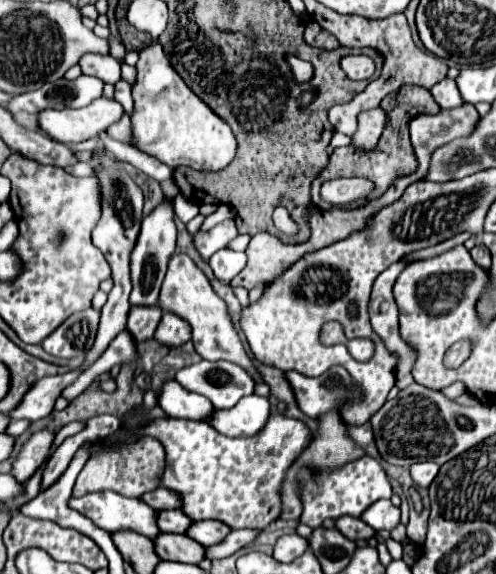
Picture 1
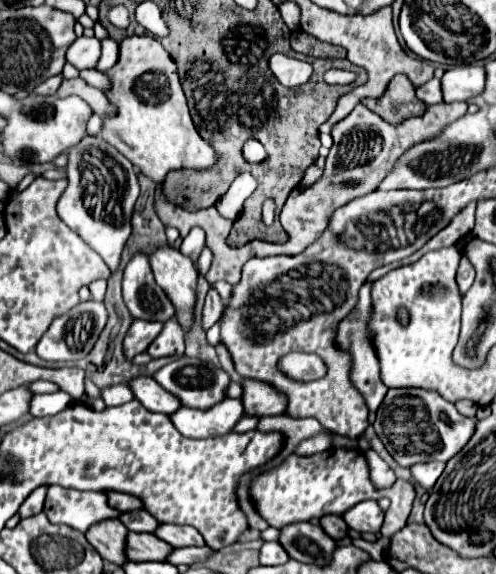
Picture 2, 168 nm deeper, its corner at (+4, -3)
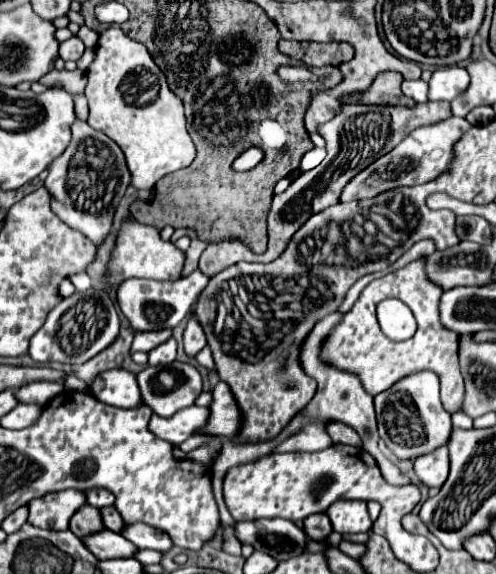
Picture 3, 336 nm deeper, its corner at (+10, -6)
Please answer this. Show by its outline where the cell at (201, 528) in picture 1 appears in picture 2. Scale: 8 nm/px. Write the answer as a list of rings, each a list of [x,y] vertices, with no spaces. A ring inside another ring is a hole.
[[[160,524],[154,534],[162,538],[172,548],[182,546],[204,546],[202,536],[192,526],[178,526],[178,524]]]

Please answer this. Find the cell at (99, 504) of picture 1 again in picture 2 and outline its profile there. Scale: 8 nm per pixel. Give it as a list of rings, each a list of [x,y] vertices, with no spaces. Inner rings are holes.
[[[62,486],[48,488],[42,512],[52,524],[66,524],[80,532],[96,522],[120,516],[116,508],[108,506],[104,492],[78,492]]]

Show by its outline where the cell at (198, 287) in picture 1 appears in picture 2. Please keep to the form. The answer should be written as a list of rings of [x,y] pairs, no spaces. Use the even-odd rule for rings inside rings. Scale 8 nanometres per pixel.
[[[160,246],[150,254],[150,268],[156,284],[168,294],[178,312],[178,322],[184,330],[192,324],[196,300],[198,272],[194,262],[174,246]]]

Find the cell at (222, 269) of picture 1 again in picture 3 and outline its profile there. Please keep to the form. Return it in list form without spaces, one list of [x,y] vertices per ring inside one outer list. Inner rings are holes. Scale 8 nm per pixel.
[[[192,317],[192,319],[186,323],[186,329],[184,329],[184,351],[186,351],[188,355],[196,355],[204,345],[206,345],[204,329],[202,329],[200,321],[198,321],[196,317]]]

